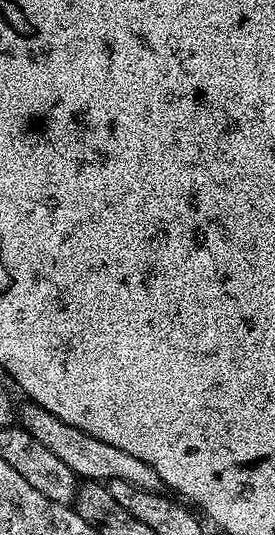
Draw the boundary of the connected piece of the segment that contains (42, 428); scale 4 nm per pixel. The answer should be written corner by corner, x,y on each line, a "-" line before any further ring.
24,401
18,407
18,423
24,430
34,437
34,441
46,445
46,449
68,465
73,473
84,481
126,481
138,489
147,491
165,490
164,482
158,477
158,473
146,461
138,461
138,457
130,457
130,453
122,449
114,449
114,445
106,445
106,441
98,441
98,437
90,437
90,433
82,433
82,429
74,429
74,425
66,425
54,413
42,409
31,401

